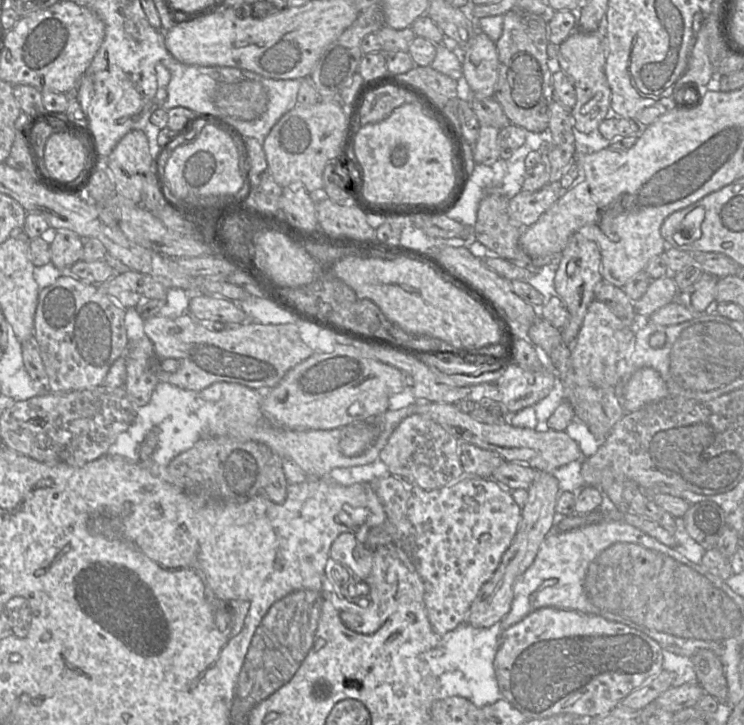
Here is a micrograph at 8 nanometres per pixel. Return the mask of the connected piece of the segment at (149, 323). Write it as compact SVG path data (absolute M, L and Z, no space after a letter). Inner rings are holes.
M157 315L146 319L144 333L154 346L153 372L159 382L200 392L215 382L224 381L241 384L264 393L275 387L291 368L315 354L302 341L297 327L293 324L263 325L244 322L238 325L240 326L212 331L195 322L189 315L182 315L177 318ZM167 358L179 360L180 366L176 372L170 373L162 370L160 361Z

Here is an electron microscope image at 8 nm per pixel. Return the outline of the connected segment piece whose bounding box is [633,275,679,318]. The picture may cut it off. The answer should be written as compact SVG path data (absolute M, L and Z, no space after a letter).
M672 275L653 279L644 295L633 301L636 314L649 318L656 310L673 302L678 292Z

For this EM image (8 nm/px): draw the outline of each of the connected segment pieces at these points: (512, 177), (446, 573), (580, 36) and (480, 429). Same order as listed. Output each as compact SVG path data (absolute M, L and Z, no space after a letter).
M549 128L538 134L530 134L529 141L525 142L510 158L506 159L507 172L500 186L500 192L508 199L511 199L522 191L522 185L527 171L524 163L525 158L530 151L539 151L539 145L544 140L552 142Z
M465 474L447 486L432 490L424 490L395 475L370 483L384 507L386 520L380 526L370 529L366 548L393 545L404 552L424 583L424 603L430 625L436 634L444 636L465 622L479 590L492 578L502 556L514 540L522 508L508 489L491 478Z
M576 28L559 46L557 64L572 80L576 91L576 103L571 108L574 129L590 133L606 118L610 107L611 89L605 74L606 40L602 30L584 32Z
M417 399L415 403L415 414L422 415L439 424L460 442L468 442L480 448L495 451L506 461L525 464L538 471L553 473L554 470L563 465L575 460L583 459L583 455L578 444L565 431L548 430L543 432L530 428L516 427L509 423L486 424L474 419L469 413L462 412L455 404L418 401Z

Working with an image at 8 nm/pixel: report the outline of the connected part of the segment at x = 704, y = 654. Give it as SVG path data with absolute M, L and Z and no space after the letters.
M700 649L690 660L694 666L697 683L704 691L719 702L727 701L728 685L724 666L719 657L711 650Z

